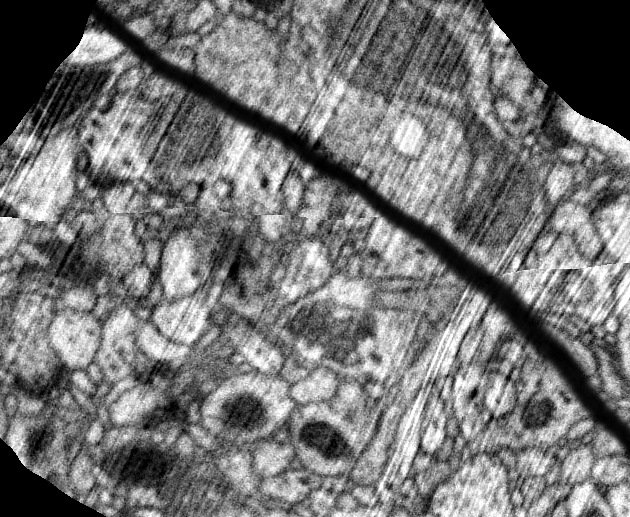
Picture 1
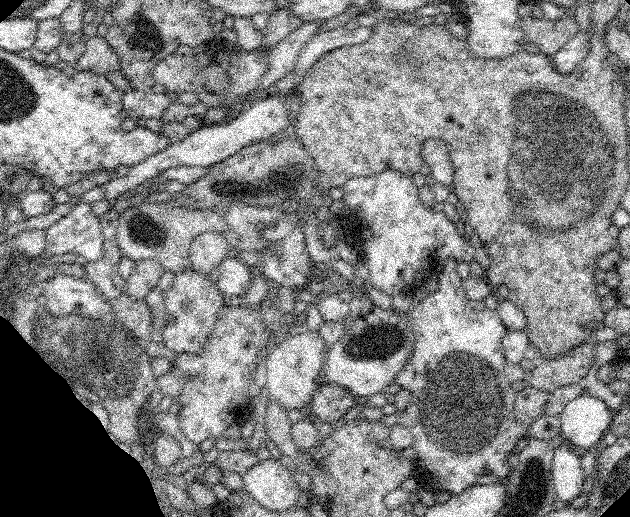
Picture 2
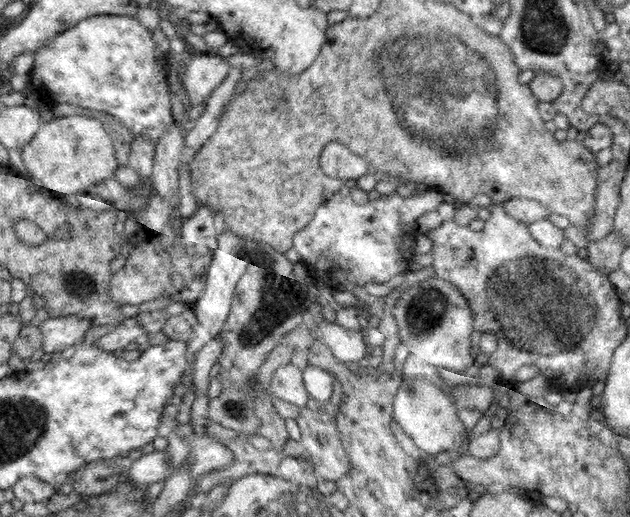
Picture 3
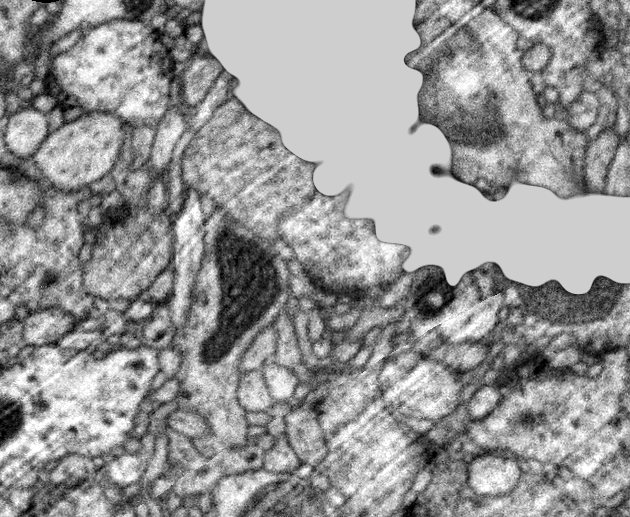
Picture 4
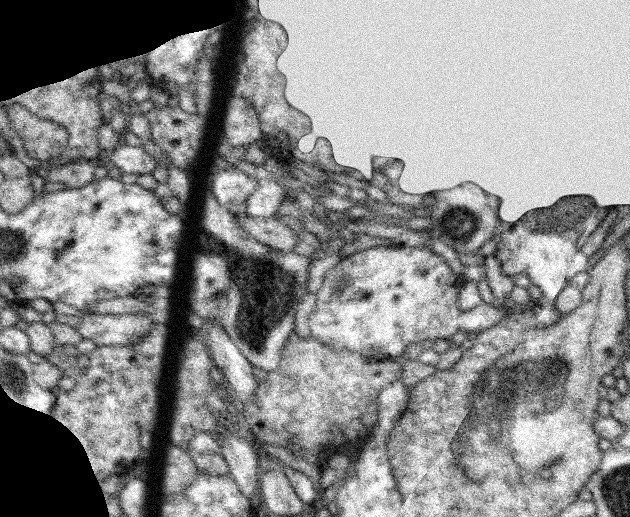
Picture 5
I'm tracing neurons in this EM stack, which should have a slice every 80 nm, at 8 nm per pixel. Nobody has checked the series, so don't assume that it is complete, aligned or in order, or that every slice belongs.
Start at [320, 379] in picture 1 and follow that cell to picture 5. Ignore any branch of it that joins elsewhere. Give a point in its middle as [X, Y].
[232, 188]

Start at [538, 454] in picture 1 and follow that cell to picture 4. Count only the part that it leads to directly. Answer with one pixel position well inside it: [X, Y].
[42, 328]

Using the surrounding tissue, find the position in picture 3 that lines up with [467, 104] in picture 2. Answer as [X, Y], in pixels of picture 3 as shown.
[329, 104]

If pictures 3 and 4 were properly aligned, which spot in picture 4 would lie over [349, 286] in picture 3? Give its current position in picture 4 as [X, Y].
[355, 286]

